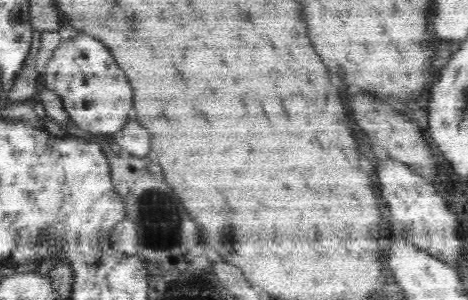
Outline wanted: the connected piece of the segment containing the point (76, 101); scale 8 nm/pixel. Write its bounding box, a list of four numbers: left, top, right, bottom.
[44,32,134,135]

